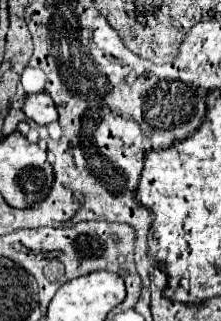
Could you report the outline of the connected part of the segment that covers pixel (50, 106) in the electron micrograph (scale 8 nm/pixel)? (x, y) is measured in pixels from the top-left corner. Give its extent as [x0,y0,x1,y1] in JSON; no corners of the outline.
[23,93,59,125]

